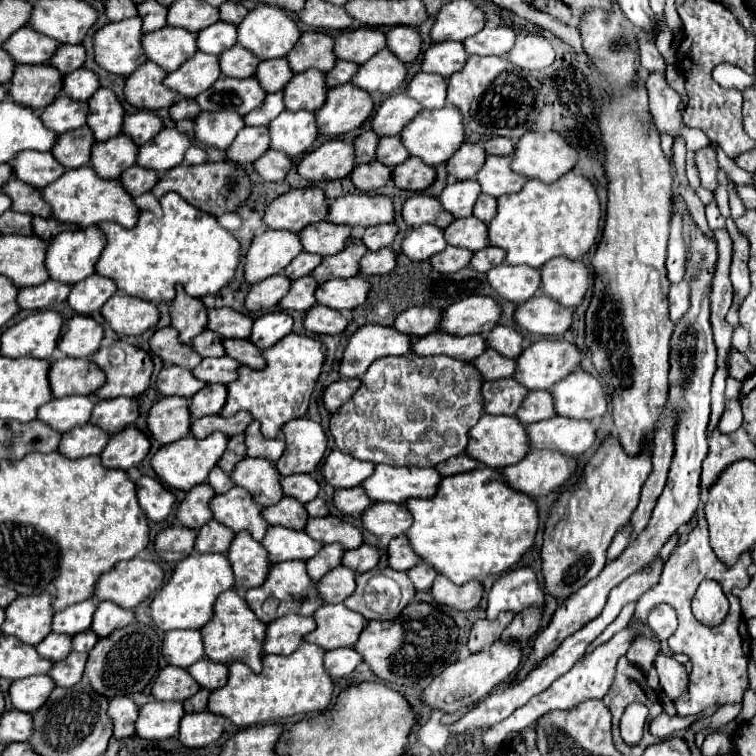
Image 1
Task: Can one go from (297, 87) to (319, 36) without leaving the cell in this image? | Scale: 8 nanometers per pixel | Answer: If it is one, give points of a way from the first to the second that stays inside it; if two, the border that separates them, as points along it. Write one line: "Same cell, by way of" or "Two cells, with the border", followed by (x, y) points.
Two cells, with the border (294, 74), (302, 73), (303, 71), (307, 71), (307, 69), (312, 68), (323, 70), (323, 73), (326, 74)

